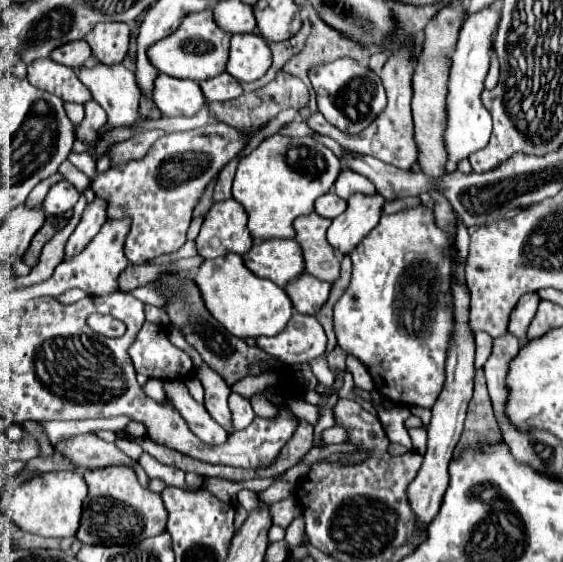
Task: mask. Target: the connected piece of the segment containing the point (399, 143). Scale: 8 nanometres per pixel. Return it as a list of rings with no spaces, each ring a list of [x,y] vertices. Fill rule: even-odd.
[[[389,55],[385,67],[379,73],[381,83],[387,93],[387,107],[381,111],[381,115],[377,115],[377,119],[365,131],[361,131],[361,135],[353,135],[353,139],[349,139],[347,135],[341,135],[341,131],[337,131],[335,127],[329,127],[329,123],[325,121],[325,117],[319,111],[311,113],[305,119],[305,123],[313,131],[333,137],[339,145],[343,145],[351,151],[371,155],[383,163],[395,165],[397,169],[411,169],[411,165],[417,163],[417,155],[419,155],[415,135],[413,135],[413,119],[411,119],[411,75],[413,75],[413,71],[415,71],[415,67],[413,67],[413,63],[409,63],[409,59],[405,59],[405,55]]]

